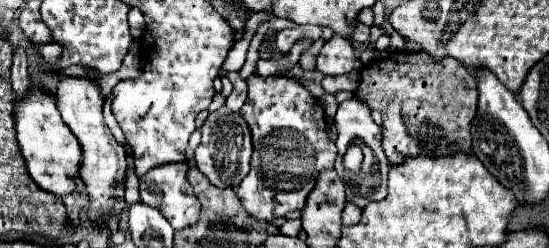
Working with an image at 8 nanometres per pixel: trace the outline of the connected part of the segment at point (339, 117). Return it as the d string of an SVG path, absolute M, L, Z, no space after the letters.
M352 97L352 99L344 101L344 103L340 103L338 113L336 113L336 129L338 129L338 139L336 139L336 147L338 147L336 171L338 171L338 175L340 175L342 179L344 179L344 165L342 165L342 157L344 157L346 149L348 149L348 147L350 147L356 139L364 141L364 143L372 149L372 153L374 153L374 157L376 157L376 161L378 161L378 169L380 169L380 185L378 185L378 195L360 197L360 195L356 195L352 189L346 189L346 197L348 197L348 201L356 203L358 207L366 207L370 201L380 201L380 199L384 199L384 197L386 197L386 193L388 193L388 189L386 189L386 175L388 175L390 163L388 163L388 159L386 159L386 155L384 155L384 151L382 151L382 147L380 147L382 129L380 129L380 125L376 125L376 123L374 123L374 119L372 119L372 111L370 111L370 107L366 105L366 101L364 101L364 99L360 99L360 97Z

